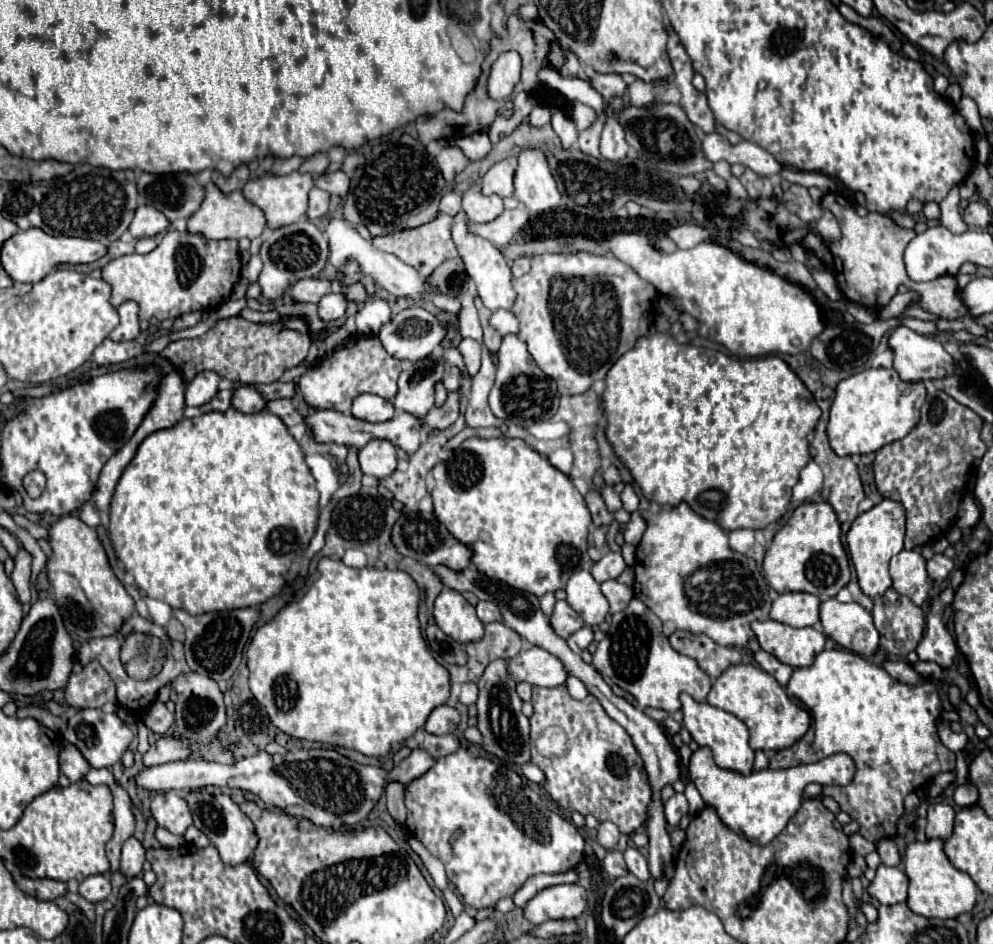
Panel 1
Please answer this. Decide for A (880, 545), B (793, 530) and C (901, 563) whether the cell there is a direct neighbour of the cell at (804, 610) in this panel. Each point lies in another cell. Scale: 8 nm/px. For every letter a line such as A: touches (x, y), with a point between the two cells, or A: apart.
A: apart
B: touches (801, 591)
C: apart

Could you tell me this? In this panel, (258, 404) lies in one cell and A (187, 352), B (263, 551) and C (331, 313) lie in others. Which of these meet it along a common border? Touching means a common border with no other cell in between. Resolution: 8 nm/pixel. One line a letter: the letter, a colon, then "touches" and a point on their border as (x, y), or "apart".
A: touches (246, 384)
B: touches (246, 412)
C: apart

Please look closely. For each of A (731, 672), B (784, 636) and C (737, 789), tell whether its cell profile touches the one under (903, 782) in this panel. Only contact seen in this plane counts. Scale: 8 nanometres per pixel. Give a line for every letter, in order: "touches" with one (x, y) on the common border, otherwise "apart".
A: touches (806, 710)
B: touches (813, 660)
C: touches (822, 759)

